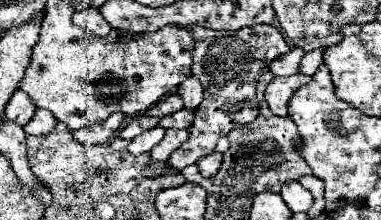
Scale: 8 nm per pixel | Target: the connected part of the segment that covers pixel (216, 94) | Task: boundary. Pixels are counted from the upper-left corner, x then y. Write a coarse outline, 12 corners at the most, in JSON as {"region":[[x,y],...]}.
{"region":[[274,25],[212,31],[196,41],[204,85],[178,171],[258,115],[256,81],[290,49]]}

